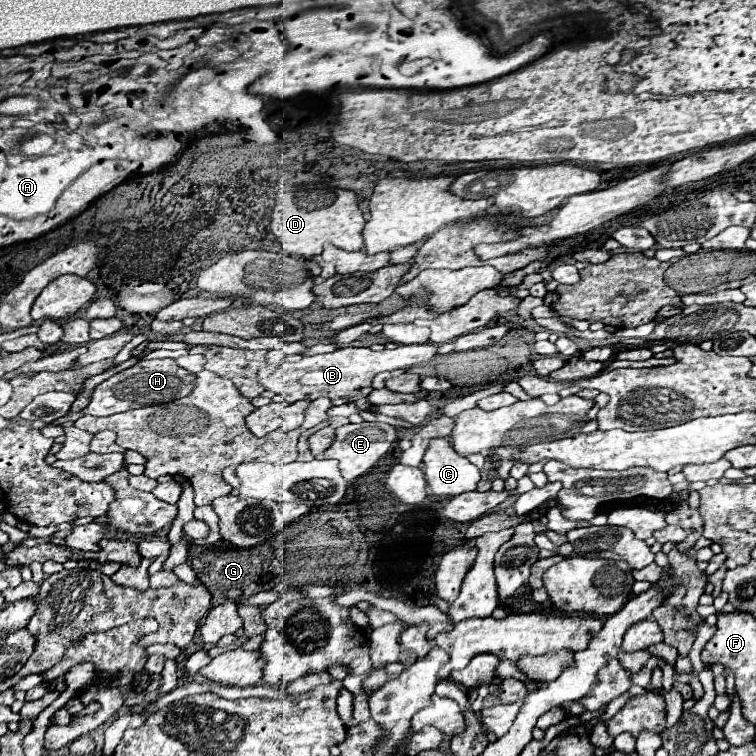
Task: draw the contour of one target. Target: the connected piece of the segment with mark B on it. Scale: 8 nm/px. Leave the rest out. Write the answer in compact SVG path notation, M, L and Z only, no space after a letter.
M423 343L423 345L399 345L395 349L383 349L383 351L371 351L369 347L345 347L339 351L333 351L329 355L314 355L302 357L299 361L283 363L275 373L271 373L259 381L267 391L273 391L289 404L297 399L319 399L329 397L333 405L353 403L357 399L363 399L371 393L371 381L375 375L383 371L395 371L395 369L409 369L413 365L425 363L435 355L435 345Z

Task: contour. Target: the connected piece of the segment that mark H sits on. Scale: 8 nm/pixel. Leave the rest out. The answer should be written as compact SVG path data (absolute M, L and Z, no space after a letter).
M153 359L153 361L139 361L133 367L115 373L107 381L95 387L91 403L83 409L85 415L95 417L107 417L129 409L139 409L145 405L157 405L157 403L169 403L179 397L185 397L193 389L195 375L181 369L175 359Z

